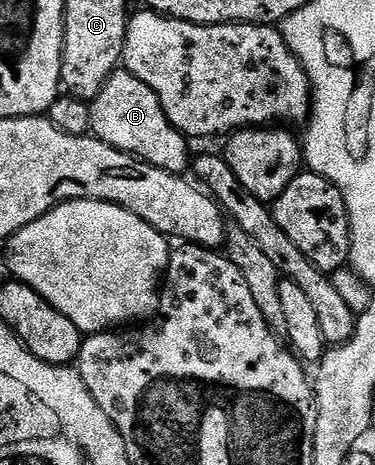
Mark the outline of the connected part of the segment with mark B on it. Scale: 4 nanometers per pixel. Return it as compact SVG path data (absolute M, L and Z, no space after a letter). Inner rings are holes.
M116 71L106 81L106 86L93 98L92 111L93 136L114 149L131 153L152 167L160 167L169 173L185 174L192 165L192 152L186 144L188 138L164 115L164 107L148 87L136 75L125 71Z

